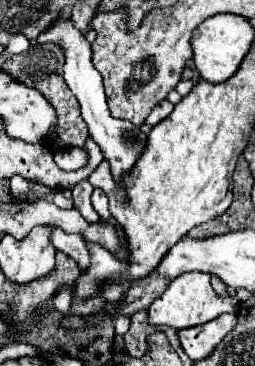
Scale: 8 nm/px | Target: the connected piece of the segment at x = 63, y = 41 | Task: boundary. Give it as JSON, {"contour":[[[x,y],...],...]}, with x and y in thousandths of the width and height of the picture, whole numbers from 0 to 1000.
{"contour":[[[224,49],[216,60],[200,60],[200,71],[184,71],[184,82],[169,82],[169,93],[153,93],[145,104],[161,120],[231,120],[247,148],[255,148],[255,175],[247,175],[247,213],[255,230],[271,235],[271,246],[294,257],[294,268],[318,284],[318,317],[333,328],[333,339],[349,344],[349,372],[388,393],[404,426],[427,437],[435,448],[435,470],[451,481],[451,492],[467,497],[537,443],[537,432],[561,415],[576,366],[522,344],[498,328],[451,328],[420,295],[420,273],[412,273],[412,246],[404,246],[404,224],[396,224],[396,202],[373,191],[365,169],[357,169],[357,120],[333,109],[333,98],[286,71],[286,60],[271,49]]]}

